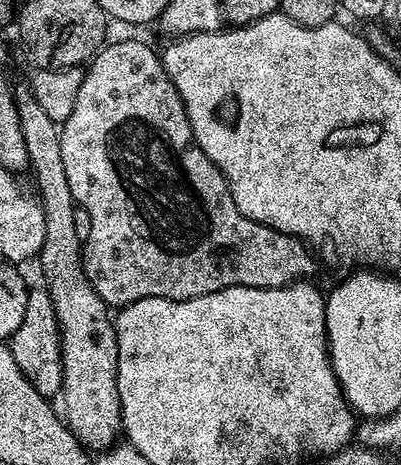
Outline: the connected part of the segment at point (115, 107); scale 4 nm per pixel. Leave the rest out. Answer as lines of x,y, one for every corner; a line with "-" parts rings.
134,38
114,42
111,46
110,44
111,42
103,45
85,67
80,92
76,92
76,100
72,104
72,112
68,120
60,126
60,156
64,158
64,176
68,176
68,188
72,188
75,203
92,220
92,232
88,232
88,240
84,243
82,252
82,266
86,270
92,288
101,296
107,307
125,308
145,298
167,298
179,302
220,292
229,286
272,288
289,286
291,282
309,279
311,277
309,274
314,270
315,255
307,243
300,238
293,238
290,234
273,230
263,222
254,222
248,216
244,216
240,208
236,208
236,200
232,200
232,192
228,188
226,177
219,172
216,164
212,164
212,160
208,160
208,156
204,156
204,152
196,144
190,127
190,118
186,115
181,96
176,92
172,80
166,75
159,51
157,49
154,51
148,43
137,42

